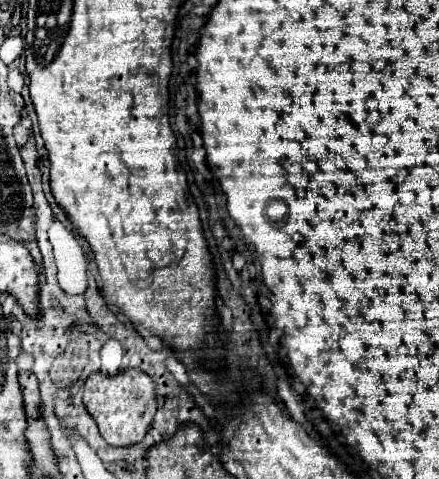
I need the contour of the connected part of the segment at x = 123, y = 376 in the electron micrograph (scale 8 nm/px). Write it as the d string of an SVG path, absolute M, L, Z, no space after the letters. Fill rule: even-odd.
M127 369L115 377L107 377L101 373L93 373L85 381L83 405L87 413L95 419L101 437L113 447L129 447L141 443L147 435L153 415L157 411L155 401L155 383L149 375L139 369Z

